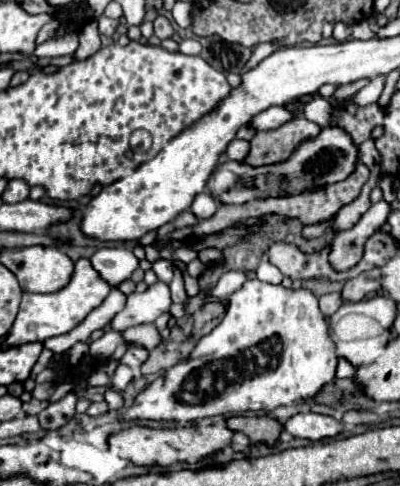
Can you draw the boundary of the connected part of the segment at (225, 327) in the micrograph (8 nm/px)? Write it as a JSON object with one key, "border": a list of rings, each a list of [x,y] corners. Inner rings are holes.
{"border":[[[247,279],[243,287],[227,299],[223,321],[195,345],[187,359],[167,369],[165,375],[157,377],[143,393],[139,393],[125,417],[189,423],[213,415],[259,409],[271,411],[279,405],[293,405],[301,399],[315,397],[327,383],[331,383],[331,379],[335,379],[337,361],[327,317],[319,309],[319,299],[309,289],[285,289],[283,285]]]}

